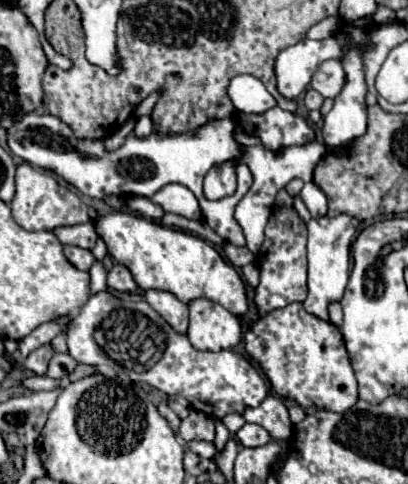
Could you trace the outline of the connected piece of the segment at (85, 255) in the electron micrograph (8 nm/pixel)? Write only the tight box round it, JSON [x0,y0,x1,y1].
[63,245,95,271]

